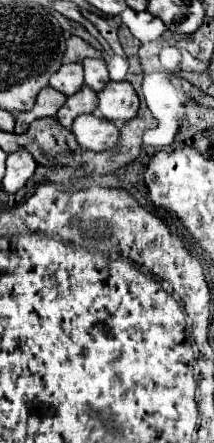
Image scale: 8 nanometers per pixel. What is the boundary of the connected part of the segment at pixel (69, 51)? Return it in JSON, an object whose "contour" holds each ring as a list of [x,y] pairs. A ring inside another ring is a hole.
{"contour":[[[72,36],[66,44],[66,54],[64,54],[64,60],[68,62],[82,62],[84,58],[102,58],[102,52],[98,52],[96,48],[92,48],[88,42],[84,42],[82,38],[78,36]]]}

